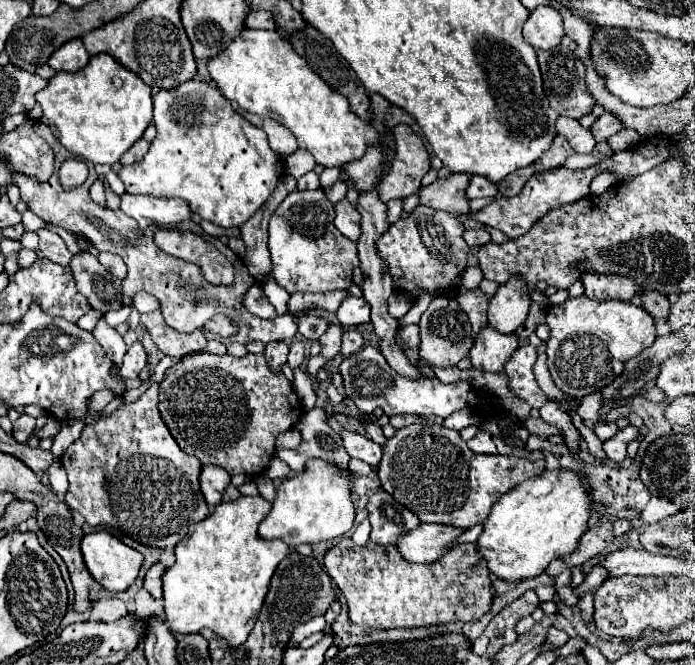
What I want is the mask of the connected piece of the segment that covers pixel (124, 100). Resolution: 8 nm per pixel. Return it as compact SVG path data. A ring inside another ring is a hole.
M110 54L92 56L84 70L76 74L56 72L48 86L36 94L36 100L60 144L94 164L118 162L152 122L152 88L144 86L136 74L120 66Z

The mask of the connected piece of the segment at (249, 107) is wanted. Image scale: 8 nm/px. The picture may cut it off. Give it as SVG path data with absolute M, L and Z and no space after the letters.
M244 28L224 50L222 54L212 56L208 60L208 72L216 86L222 90L222 94L228 100L234 100L242 112L252 112L252 114L264 114L270 118L276 118L284 126L292 130L292 134L298 140L298 146L302 150L308 150L314 160L322 166L342 166L348 160L362 158L368 144L376 142L376 130L372 130L370 122L358 118L356 114L350 112L348 100L334 92L320 76L316 76L310 66L304 62L302 56L294 52L294 48L278 36L276 30L252 30Z

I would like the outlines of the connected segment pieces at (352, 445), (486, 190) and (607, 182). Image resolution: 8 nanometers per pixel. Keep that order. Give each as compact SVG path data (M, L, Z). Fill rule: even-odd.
M338 428L338 434L342 436L344 448L346 448L346 452L350 454L350 458L364 460L364 462L368 462L372 468L376 468L376 466L380 464L380 458L382 458L382 448L380 448L380 444L372 442L370 438L362 436L362 434L350 432L350 430L346 430L346 428Z
M480 174L470 178L470 186L466 190L466 196L472 198L492 198L498 194L498 184L488 182L488 178L480 178Z
M604 170L604 172L600 172L600 174L592 180L590 192L592 192L592 194L602 194L602 192L606 192L608 188L612 188L614 184L616 184L616 176L614 176L610 170Z

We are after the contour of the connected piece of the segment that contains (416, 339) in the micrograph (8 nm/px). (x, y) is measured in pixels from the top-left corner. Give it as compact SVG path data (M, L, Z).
M406 324L406 326L400 326L398 330L396 330L396 340L400 340L400 342L404 342L404 346L408 346L408 348L418 348L418 344L420 344L420 336L418 336L418 326L414 326L414 324Z

